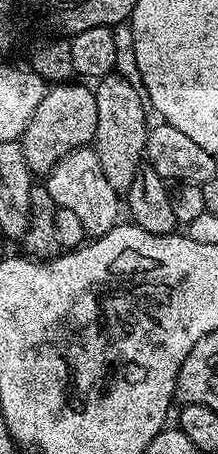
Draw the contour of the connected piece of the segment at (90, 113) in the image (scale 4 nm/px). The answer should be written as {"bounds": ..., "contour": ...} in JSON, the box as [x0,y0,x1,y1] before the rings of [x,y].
{"bounds":[19,81,98,176],"contour":[[[80,81],[58,83],[49,86],[45,90],[42,101],[38,101],[38,109],[34,109],[24,134],[19,140],[19,145],[26,157],[26,165],[32,171],[33,176],[47,176],[48,172],[54,169],[54,165],[58,161],[62,161],[62,157],[66,157],[66,153],[70,153],[79,147],[89,146],[96,138],[96,130],[98,129],[98,101],[96,100],[95,90],[83,82],[80,82],[81,84],[76,82]]]}

